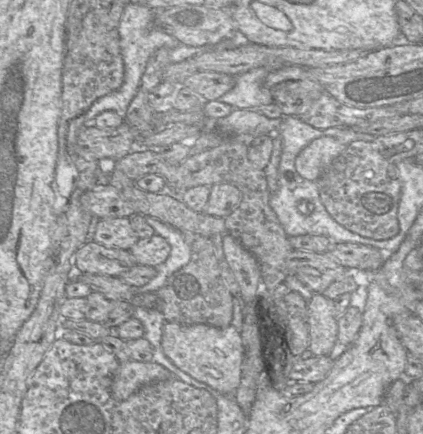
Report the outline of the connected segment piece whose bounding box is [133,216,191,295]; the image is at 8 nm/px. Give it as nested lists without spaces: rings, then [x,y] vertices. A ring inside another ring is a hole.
[[[144,216],[144,219],[154,229],[155,234],[167,240],[171,252],[165,262],[155,267],[157,274],[149,283],[133,287],[133,295],[159,290],[174,272],[187,265],[191,259],[188,235],[154,217]]]

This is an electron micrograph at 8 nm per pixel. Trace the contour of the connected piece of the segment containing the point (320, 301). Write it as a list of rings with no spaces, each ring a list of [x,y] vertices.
[[[314,293],[308,302],[310,345],[314,356],[329,356],[338,337],[334,300]]]

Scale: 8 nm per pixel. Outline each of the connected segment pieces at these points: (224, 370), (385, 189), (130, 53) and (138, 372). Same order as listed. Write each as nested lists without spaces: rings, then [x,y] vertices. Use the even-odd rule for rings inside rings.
[[[166,322],[162,333],[162,349],[178,368],[221,394],[233,396],[240,385],[245,350],[240,331],[232,325],[214,327]]]
[[[353,141],[333,161],[318,179],[319,196],[330,216],[346,229],[360,236],[387,240],[399,232],[398,208],[401,198],[401,182],[395,164],[386,160],[374,148],[374,142]]]
[[[136,12],[132,19],[120,21],[118,32],[120,36],[120,48],[124,63],[124,81],[119,89],[97,99],[88,112],[85,119],[87,123],[92,123],[97,115],[104,111],[115,111],[125,118],[126,111],[139,89],[142,75],[144,74],[148,61],[152,54],[161,47],[170,50],[176,48],[180,42],[172,35],[164,32],[155,25],[155,17],[150,12]]]
[[[129,360],[120,363],[112,384],[112,394],[117,402],[123,401],[140,387],[171,378],[172,373],[155,362]]]

